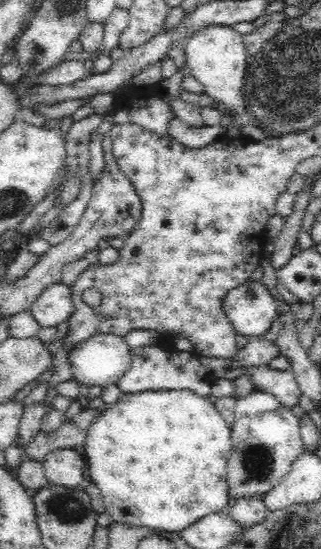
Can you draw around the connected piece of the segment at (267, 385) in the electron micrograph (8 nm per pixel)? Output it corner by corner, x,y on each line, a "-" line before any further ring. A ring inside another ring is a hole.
269,364
250,370
246,382
264,387
266,393
274,395
287,407
298,402
301,394
292,370
276,370

